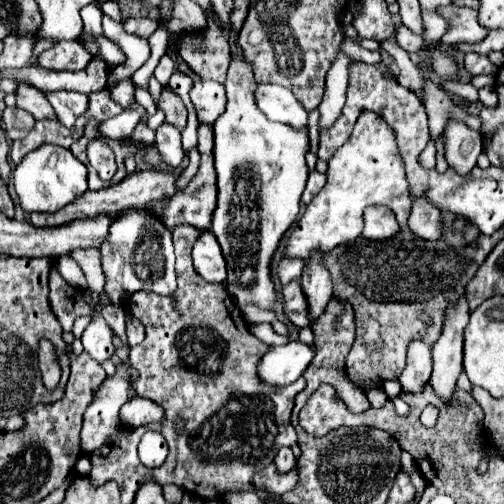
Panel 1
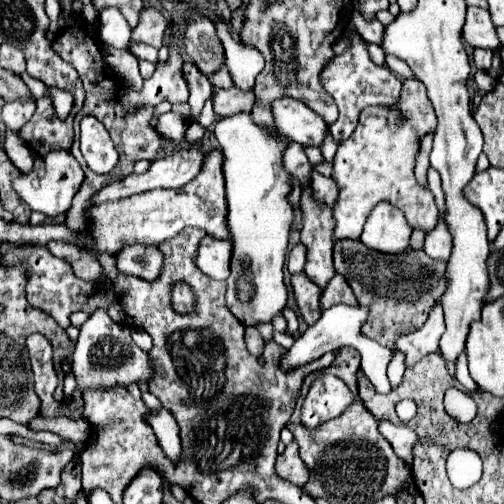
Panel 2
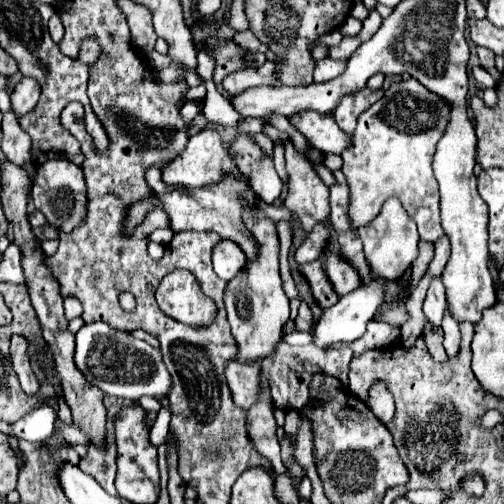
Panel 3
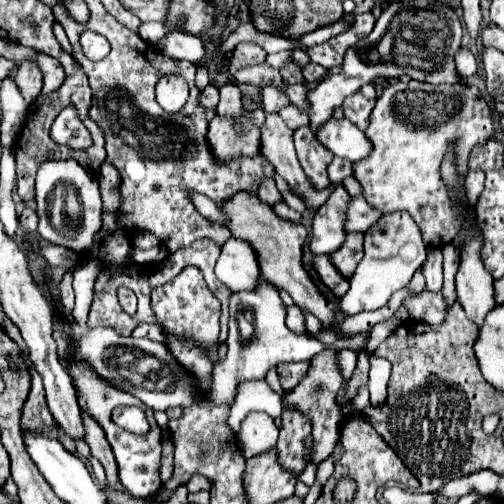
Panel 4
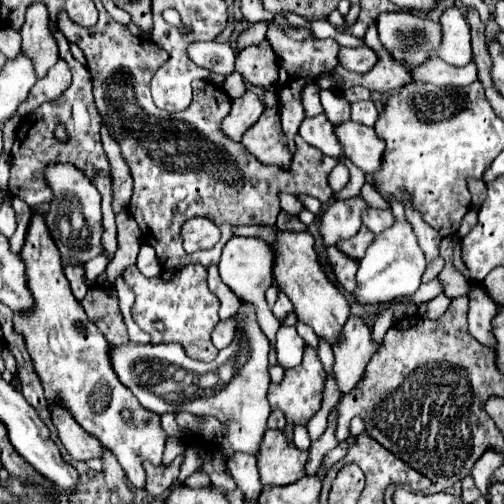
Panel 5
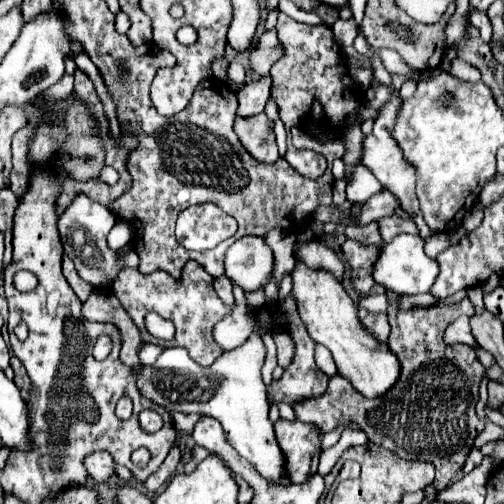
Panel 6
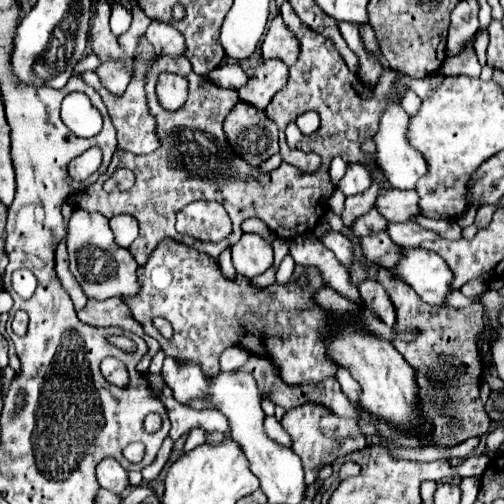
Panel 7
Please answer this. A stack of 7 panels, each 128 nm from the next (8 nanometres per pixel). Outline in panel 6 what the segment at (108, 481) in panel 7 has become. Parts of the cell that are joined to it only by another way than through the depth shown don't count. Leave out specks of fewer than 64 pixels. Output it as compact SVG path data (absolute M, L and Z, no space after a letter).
M100 450L100 452L90 452L86 458L84 458L84 466L88 470L88 474L98 480L98 482L104 482L108 480L112 474L114 474L114 460L108 452Z

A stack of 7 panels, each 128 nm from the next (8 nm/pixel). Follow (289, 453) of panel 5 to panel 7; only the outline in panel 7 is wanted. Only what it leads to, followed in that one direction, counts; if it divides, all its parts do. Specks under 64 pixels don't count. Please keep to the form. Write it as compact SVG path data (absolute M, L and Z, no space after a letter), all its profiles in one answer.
M304 404L304 408L288 410L284 414L284 418L280 420L280 424L290 434L292 450L302 460L306 484L310 484L318 478L318 470L322 468L320 464L334 462L338 456L366 448L366 436L360 432L358 420L342 420L338 416L332 416L332 412L328 412L326 408L320 408L316 404Z

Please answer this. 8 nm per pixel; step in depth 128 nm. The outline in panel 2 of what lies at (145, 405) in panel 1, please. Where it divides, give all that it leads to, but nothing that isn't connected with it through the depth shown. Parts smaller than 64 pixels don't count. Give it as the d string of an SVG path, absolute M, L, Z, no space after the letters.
M158 408L158 410L148 410L146 422L152 426L152 430L158 436L158 442L162 446L162 450L170 456L170 460L180 458L180 438L178 438L178 424L176 420L170 416L170 412L166 408Z

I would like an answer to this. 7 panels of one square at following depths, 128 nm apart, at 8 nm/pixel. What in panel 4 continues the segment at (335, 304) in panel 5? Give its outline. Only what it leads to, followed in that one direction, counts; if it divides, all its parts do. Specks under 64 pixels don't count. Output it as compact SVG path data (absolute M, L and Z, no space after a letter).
M236 192L234 196L226 198L220 204L220 210L228 216L228 220L222 226L230 230L232 238L240 238L254 248L262 276L276 288L286 290L302 310L312 312L324 324L332 324L334 306L318 292L316 284L310 280L310 276L302 266L302 244L308 236L306 228L302 224L294 224L290 220L276 216L272 206L264 204L250 192Z

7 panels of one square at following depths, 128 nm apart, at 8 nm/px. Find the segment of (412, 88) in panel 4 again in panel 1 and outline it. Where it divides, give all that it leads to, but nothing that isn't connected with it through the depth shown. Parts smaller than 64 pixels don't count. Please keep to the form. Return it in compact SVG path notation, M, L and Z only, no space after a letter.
M364 112L350 136L350 140L328 160L328 180L320 194L308 204L304 216L292 230L284 258L308 260L312 252L326 254L332 248L352 242L362 234L362 212L366 206L384 204L396 214L398 224L404 228L412 210L412 200L408 192L408 180L404 176L404 164L400 164L400 154L396 152L396 138L392 130L380 116Z

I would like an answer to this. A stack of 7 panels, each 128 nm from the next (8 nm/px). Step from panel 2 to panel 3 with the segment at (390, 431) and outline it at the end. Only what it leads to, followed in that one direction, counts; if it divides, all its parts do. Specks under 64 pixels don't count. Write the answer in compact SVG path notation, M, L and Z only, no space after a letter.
M378 382L370 388L370 398L368 398L368 408L376 414L376 418L384 424L388 424L394 416L394 400L390 390L386 388L386 384Z

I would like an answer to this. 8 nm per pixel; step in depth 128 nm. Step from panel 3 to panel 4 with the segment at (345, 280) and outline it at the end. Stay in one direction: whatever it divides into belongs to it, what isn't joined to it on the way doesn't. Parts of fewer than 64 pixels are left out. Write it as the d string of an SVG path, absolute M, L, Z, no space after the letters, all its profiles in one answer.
M360 232L348 234L344 244L330 254L330 260L344 278L350 278L362 260L362 234Z

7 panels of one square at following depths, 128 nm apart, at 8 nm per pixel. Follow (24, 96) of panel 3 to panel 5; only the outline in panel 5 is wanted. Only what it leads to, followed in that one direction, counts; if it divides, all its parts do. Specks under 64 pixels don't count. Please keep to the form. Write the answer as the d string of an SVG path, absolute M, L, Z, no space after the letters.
M32 4L22 26L22 54L28 56L36 68L36 76L44 78L58 60L58 48L48 32L48 10L44 4Z

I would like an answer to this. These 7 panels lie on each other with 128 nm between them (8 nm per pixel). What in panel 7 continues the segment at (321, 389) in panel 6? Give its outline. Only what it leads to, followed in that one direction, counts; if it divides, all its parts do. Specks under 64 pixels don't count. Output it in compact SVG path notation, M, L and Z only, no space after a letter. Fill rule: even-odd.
M164 240L164 244L160 244L160 248L156 248L156 252L150 256L148 264L138 268L136 276L142 286L140 292L136 296L122 296L122 300L128 304L132 316L142 324L142 328L148 336L158 340L158 344L162 346L166 356L176 356L180 360L192 360L204 368L206 376L214 376L218 372L218 358L228 346L242 346L250 354L258 354L258 356L272 360L280 368L282 382L290 384L290 386L318 384L336 372L336 364L328 358L324 342L322 342L324 326L332 326L332 318L328 316L328 312L324 312L322 308L318 308L312 302L312 294L318 288L326 286L324 278L320 276L320 272L316 268L296 266L294 276L292 276L292 280L288 280L288 284L284 284L284 286L272 284L268 288L254 288L254 286L250 286L250 280L240 278L240 276L234 282L226 280L220 272L220 266L212 264L212 260L208 260L208 256L204 256L192 248L184 248L184 244L176 244L174 240ZM300 276L308 278L306 286L298 286ZM154 316L162 316L172 324L174 338L166 340L152 326Z

